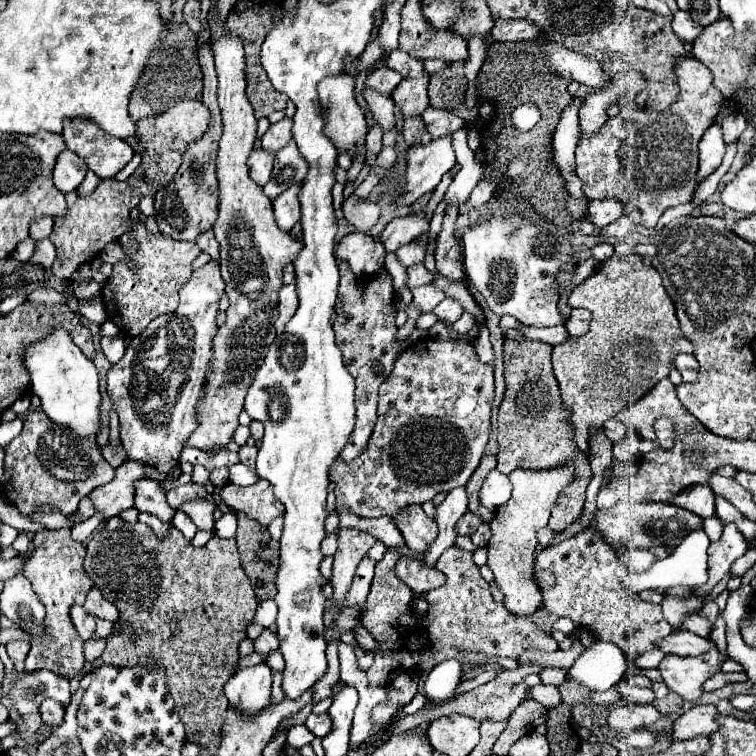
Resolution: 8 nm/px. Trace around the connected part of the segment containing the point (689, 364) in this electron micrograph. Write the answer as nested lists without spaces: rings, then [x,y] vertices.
[[[677,354],[675,356],[675,368],[681,372],[685,368],[699,368],[699,364],[691,354]]]

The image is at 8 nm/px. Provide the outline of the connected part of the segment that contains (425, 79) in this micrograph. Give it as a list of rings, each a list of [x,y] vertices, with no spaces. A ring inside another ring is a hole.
[[[423,72],[423,76],[419,76],[417,80],[401,80],[395,92],[391,94],[393,102],[401,108],[405,118],[419,116],[429,106],[429,100],[427,100],[429,76],[431,76],[429,72]]]

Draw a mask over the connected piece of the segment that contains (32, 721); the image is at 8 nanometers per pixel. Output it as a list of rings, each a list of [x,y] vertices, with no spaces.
[[[37,670],[19,676],[9,696],[13,700],[13,708],[23,716],[28,726],[23,734],[27,738],[32,737],[41,727],[39,706],[44,699],[52,698],[63,706],[69,706],[71,702],[69,680],[51,670]]]

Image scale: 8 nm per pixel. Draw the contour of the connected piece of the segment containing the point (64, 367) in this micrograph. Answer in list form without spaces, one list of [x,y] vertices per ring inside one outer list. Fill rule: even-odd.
[[[53,328],[43,340],[37,340],[37,343],[26,348],[23,354],[23,364],[31,376],[31,394],[39,396],[43,412],[57,424],[69,426],[71,430],[79,432],[81,436],[97,436],[99,428],[99,378],[97,378],[97,368],[93,362],[75,346],[71,334],[65,332],[65,328]]]

